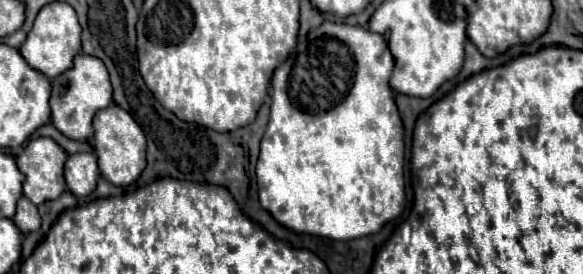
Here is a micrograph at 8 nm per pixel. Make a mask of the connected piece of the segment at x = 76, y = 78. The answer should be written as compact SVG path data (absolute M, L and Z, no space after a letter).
M77 54L73 68L59 74L51 80L51 122L53 126L63 132L67 138L73 140L89 140L93 136L93 116L99 108L107 108L111 98L111 82L105 64L99 58L93 58L89 54Z

